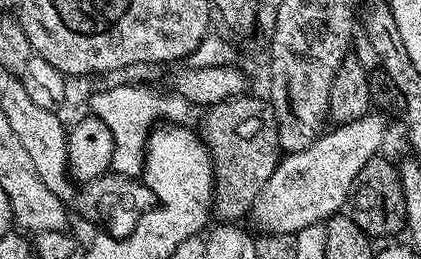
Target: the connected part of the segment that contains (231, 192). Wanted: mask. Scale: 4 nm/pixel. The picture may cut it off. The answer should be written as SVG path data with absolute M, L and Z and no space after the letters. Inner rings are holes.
M251 96L228 97L204 112L207 114L203 117L201 136L215 172L213 213L223 223L239 223L250 214L257 195L261 195L261 187L269 183L281 160L277 115L271 102Z

